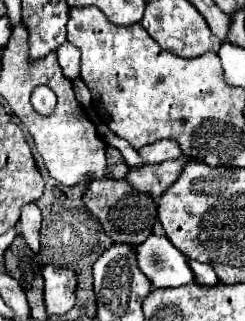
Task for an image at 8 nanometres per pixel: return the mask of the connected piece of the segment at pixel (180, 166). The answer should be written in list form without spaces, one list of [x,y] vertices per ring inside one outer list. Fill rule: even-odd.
[[[182,156],[178,160],[164,162],[164,164],[146,164],[142,166],[142,170],[130,170],[126,180],[132,182],[136,190],[144,190],[150,192],[154,198],[160,198],[178,180],[188,160],[190,158]]]

